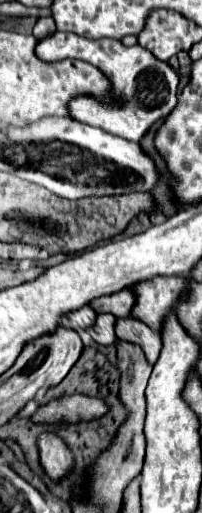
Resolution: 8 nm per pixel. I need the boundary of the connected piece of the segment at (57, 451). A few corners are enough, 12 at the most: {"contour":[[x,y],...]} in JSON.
{"contour":[[40,435],[40,463],[52,479],[72,469],[74,457],[58,437]]}

